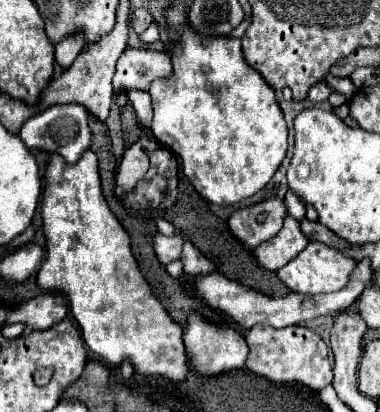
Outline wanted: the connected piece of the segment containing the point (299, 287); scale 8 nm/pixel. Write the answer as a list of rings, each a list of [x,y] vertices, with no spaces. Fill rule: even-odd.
[[[308,242],[308,246],[292,260],[288,262],[282,270],[278,270],[278,278],[294,292],[300,294],[322,294],[322,292],[336,292],[340,288],[344,288],[350,280],[352,270],[356,268],[356,260],[352,260],[350,256],[342,254],[340,250],[328,248],[326,244],[318,244],[318,242]]]

